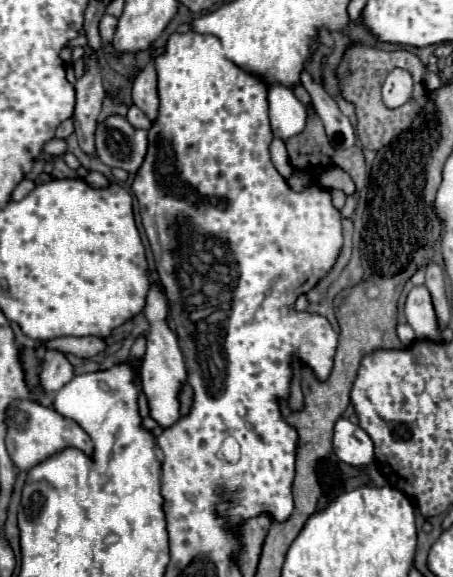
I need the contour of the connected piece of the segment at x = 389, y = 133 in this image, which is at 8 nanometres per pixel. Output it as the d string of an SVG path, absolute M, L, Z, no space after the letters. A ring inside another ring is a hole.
M352 43L346 49L342 63L336 69L336 79L338 79L338 87L340 87L340 97L354 103L354 107L356 107L356 117L358 117L356 129L358 129L358 139L360 139L362 147L378 151L378 149L386 147L392 139L396 139L400 133L404 133L412 125L412 121L418 117L418 113L428 103L428 93L426 93L426 87L422 83L424 71L426 71L426 67L418 59L418 55L414 55L412 51L406 51L406 49L384 51L378 47L370 47L366 43ZM396 67L402 67L402 69L412 73L414 95L406 105L396 107L396 109L388 109L382 103L382 83L384 83L388 71L392 71Z

